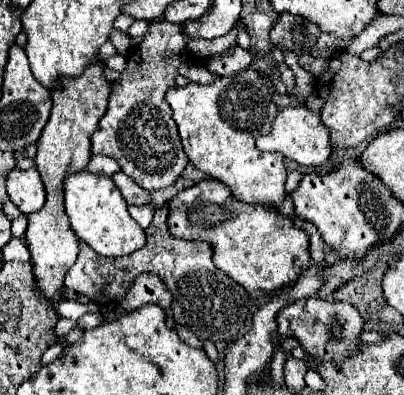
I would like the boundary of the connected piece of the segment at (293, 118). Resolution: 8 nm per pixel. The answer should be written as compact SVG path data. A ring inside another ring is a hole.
M297 105L297 107L285 107L279 109L271 133L265 137L259 137L257 147L261 151L279 151L283 153L287 159L297 161L299 165L305 167L319 167L325 165L333 153L333 145L329 139L329 129L323 125L321 115L313 113L309 107L305 105Z

